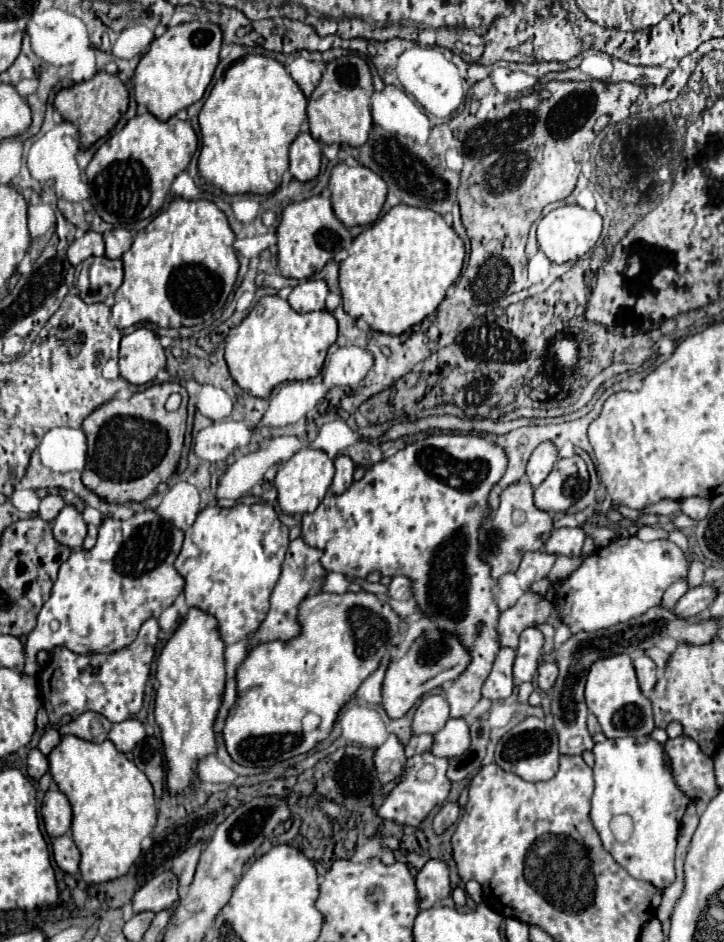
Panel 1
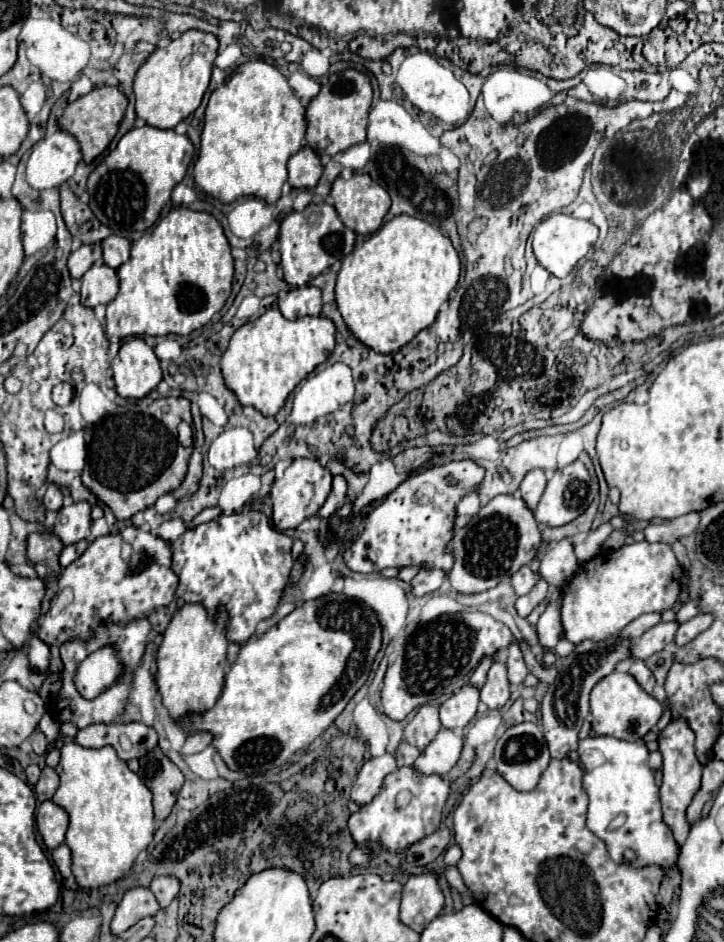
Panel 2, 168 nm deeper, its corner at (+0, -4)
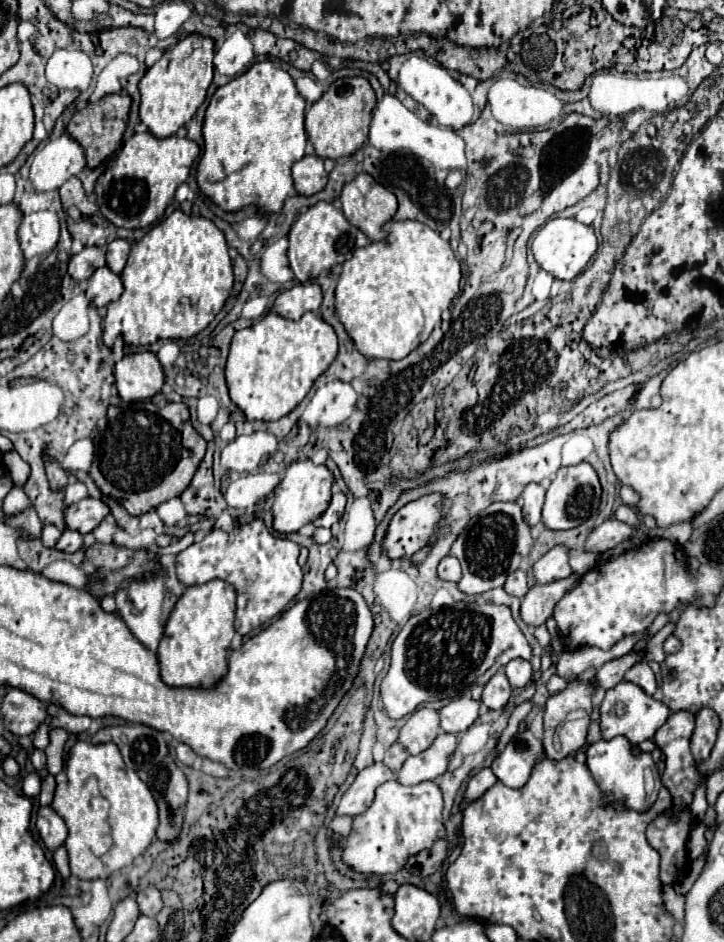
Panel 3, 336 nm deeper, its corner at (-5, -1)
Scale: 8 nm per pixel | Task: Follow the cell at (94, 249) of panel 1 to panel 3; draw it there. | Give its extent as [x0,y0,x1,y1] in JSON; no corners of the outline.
[69,247,105,281]

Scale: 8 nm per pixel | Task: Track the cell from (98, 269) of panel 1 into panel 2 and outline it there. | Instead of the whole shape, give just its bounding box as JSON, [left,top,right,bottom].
[81,264,118,308]

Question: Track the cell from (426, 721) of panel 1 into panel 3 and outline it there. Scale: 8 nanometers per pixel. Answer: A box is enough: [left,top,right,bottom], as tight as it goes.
[399,709,439,755]

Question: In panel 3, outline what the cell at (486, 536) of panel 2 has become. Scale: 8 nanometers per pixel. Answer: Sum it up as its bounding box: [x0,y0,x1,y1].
[449,501,531,595]

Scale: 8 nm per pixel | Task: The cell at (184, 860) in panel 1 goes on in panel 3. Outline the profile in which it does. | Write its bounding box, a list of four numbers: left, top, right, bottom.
[137,885,163,917]

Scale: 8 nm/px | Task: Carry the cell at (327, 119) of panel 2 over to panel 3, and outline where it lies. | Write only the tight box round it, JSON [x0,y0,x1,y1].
[305,77,375,159]

